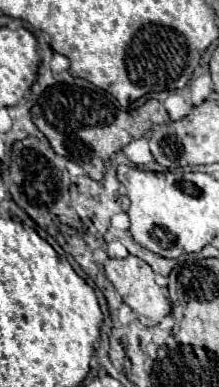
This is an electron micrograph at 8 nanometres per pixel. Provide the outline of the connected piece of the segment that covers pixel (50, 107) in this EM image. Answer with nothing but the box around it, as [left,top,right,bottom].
[31,78,169,180]

